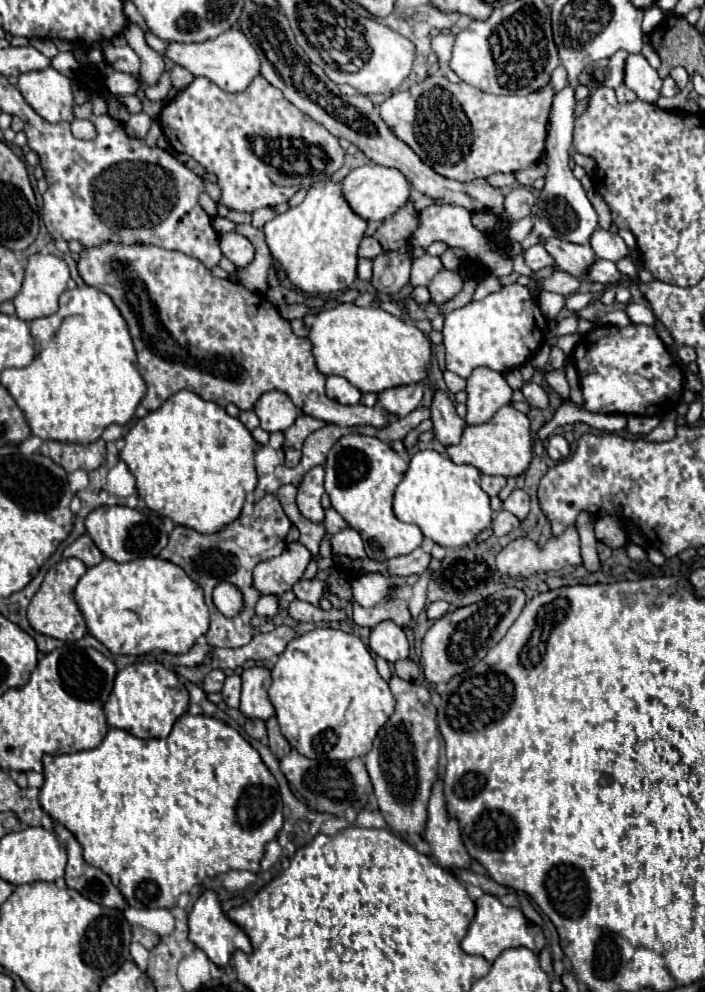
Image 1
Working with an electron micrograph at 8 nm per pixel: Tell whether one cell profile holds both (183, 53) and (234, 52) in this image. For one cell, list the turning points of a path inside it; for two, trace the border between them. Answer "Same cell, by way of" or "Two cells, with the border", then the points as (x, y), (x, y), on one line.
Same cell, by way of (233, 54)

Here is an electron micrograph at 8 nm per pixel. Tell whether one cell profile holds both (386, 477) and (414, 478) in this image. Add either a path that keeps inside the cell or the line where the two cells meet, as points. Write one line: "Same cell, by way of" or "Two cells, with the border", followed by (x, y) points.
Two cells, with the border (408, 458), (408, 470), (406, 470), (404, 478), (396, 486), (396, 491), (394, 492), (394, 514), (402, 522), (416, 524), (425, 537)

